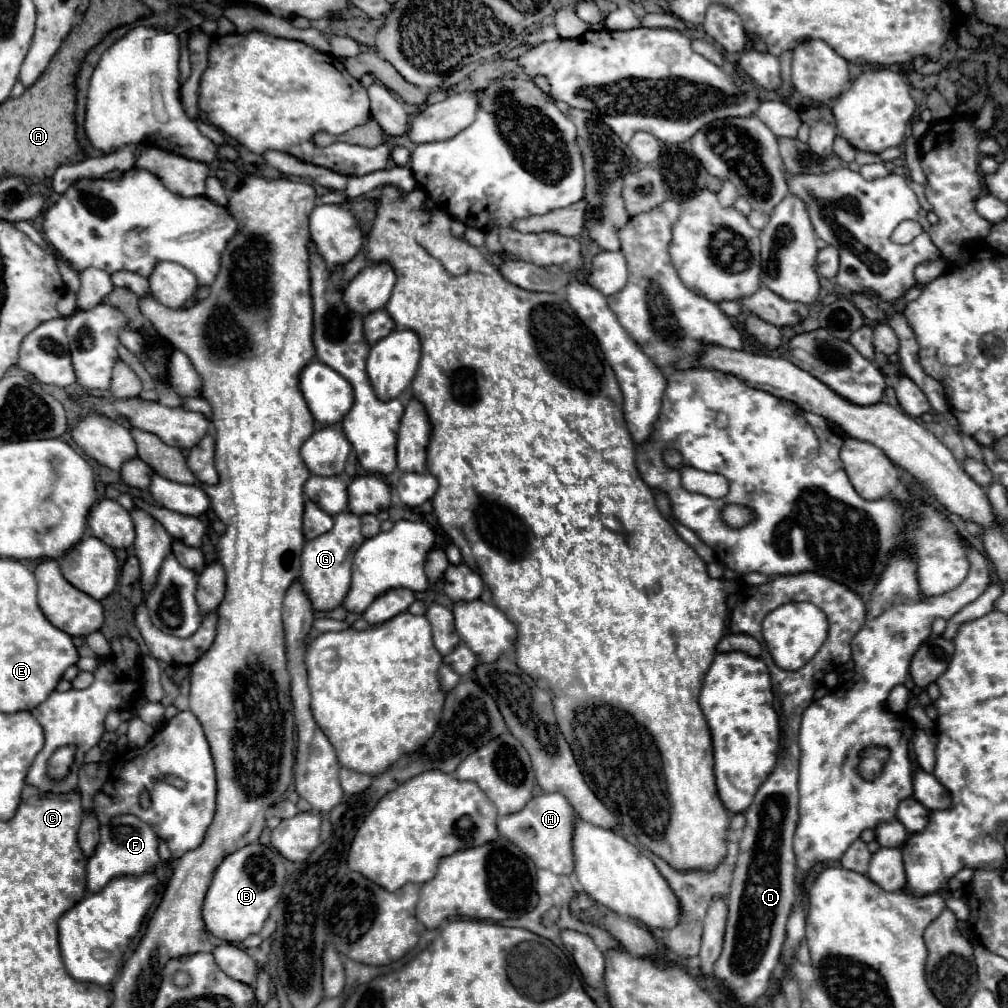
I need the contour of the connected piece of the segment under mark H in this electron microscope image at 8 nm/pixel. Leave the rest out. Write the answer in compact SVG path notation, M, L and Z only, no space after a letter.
M539 794L533 796L527 806L519 812L499 816L497 828L499 834L515 846L519 846L537 868L547 868L555 874L571 874L573 872L573 854L571 854L571 830L573 830L575 812L567 806L567 798L561 794Z

